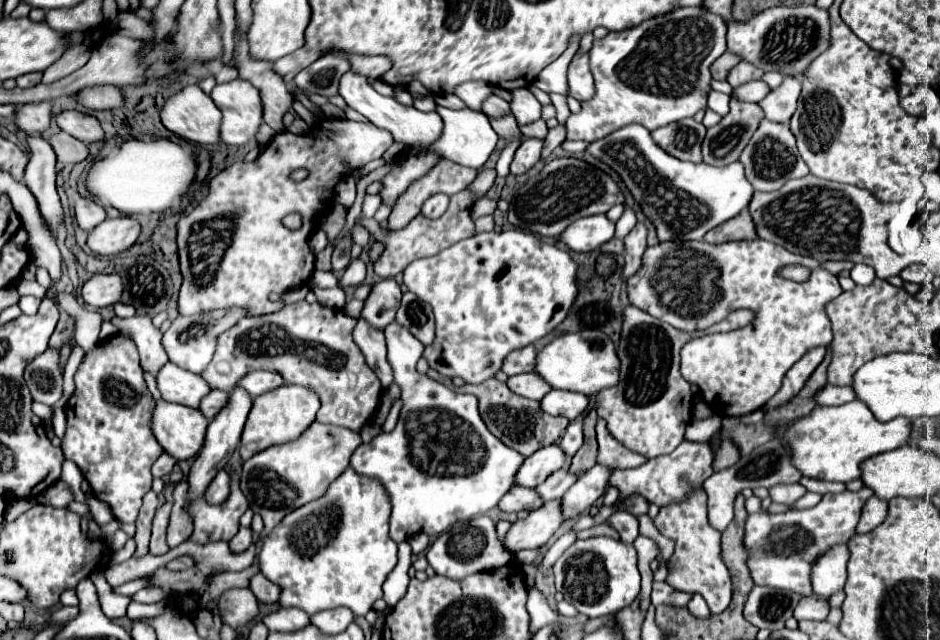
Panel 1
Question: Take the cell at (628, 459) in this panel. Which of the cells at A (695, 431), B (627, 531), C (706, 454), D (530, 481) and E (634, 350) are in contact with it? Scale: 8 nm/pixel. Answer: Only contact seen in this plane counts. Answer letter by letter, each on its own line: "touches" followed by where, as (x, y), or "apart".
A: apart
B: apart
C: touches (630, 467)
D: apart
E: touches (619, 441)

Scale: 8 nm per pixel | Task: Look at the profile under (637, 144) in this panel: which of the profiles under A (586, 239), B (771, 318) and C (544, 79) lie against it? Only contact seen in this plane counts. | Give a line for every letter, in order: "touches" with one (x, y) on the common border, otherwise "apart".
A: apart
B: touches (681, 240)
C: apart

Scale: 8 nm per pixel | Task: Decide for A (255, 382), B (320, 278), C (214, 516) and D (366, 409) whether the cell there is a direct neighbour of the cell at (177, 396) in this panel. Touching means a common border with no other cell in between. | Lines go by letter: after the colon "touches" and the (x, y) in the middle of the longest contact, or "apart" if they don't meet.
A: apart
B: apart
C: apart
D: touches (206, 381)

